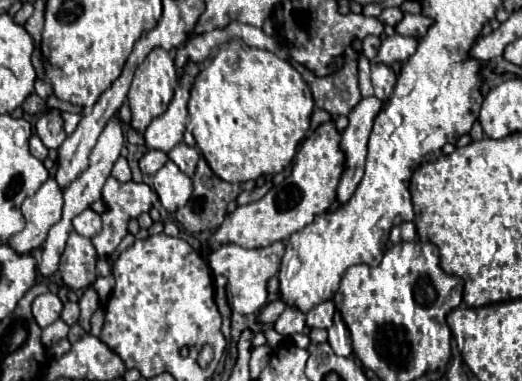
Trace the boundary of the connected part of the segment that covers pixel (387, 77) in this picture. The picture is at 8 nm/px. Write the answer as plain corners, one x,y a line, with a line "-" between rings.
378,62
378,64
372,64
370,80
374,86
374,94
380,100
388,100
388,96
392,94
394,86
396,86
396,72
392,68
388,68
386,64

